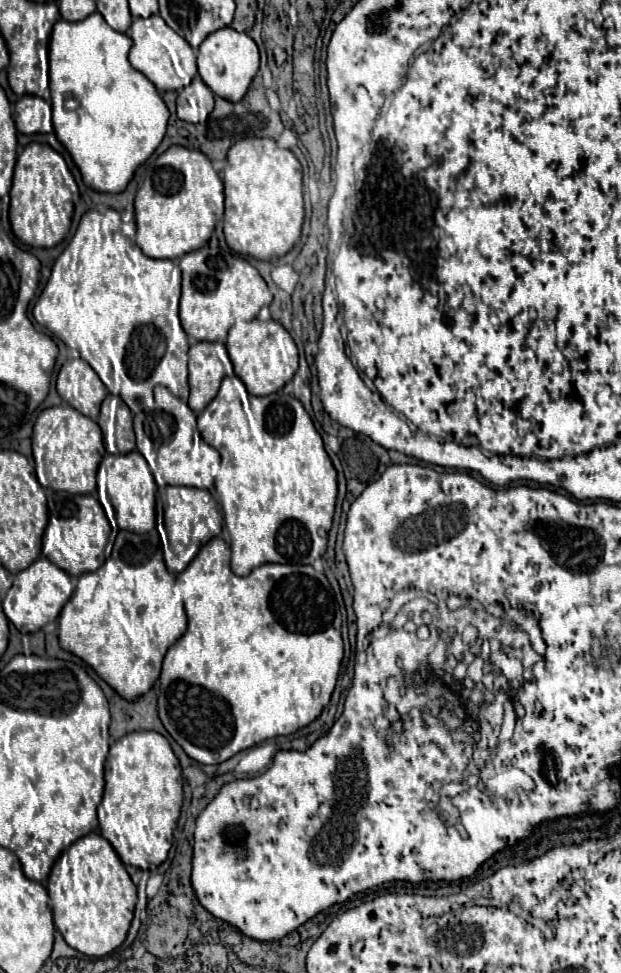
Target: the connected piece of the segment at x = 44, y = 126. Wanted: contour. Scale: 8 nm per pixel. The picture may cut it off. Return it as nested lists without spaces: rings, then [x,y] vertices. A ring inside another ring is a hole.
[[[23,96],[15,104],[15,126],[23,134],[51,132],[51,104],[37,96]]]

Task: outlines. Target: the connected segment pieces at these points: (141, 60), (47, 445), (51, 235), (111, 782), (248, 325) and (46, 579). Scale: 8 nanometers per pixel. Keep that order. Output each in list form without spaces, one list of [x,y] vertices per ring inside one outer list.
[[[153,14],[149,18],[135,18],[127,34],[133,40],[133,46],[129,50],[131,66],[141,74],[145,74],[159,92],[179,90],[192,82],[197,74],[195,52],[179,34],[175,34],[165,24],[165,20],[159,14]]]
[[[63,404],[43,410],[37,416],[32,435],[32,455],[37,480],[43,487],[69,494],[93,494],[97,466],[103,454],[105,446],[101,428],[75,408]]]
[[[37,142],[29,144],[17,158],[9,196],[9,220],[13,234],[23,244],[37,248],[53,248],[67,236],[74,211],[71,198],[80,198],[78,186],[65,158],[49,145]]]
[[[129,732],[110,747],[105,762],[103,800],[97,808],[101,834],[125,864],[155,870],[165,862],[183,804],[183,778],[177,756],[157,732]]]
[[[237,320],[229,330],[225,346],[233,362],[235,374],[253,396],[267,396],[281,390],[297,370],[297,346],[289,332],[275,320]]]
[[[39,558],[13,578],[13,586],[9,588],[3,600],[3,610],[21,634],[31,634],[55,622],[59,618],[61,608],[71,598],[71,594],[73,594],[71,576],[65,570],[57,568],[53,562],[49,562],[47,558]]]

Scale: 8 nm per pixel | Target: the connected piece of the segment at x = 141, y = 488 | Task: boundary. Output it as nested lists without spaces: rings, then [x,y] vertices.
[[[137,452],[107,456],[101,462],[107,470],[107,494],[112,505],[104,505],[104,512],[111,526],[111,533],[105,552],[112,552],[117,534],[121,530],[149,532],[155,528],[155,490],[157,484],[149,470],[147,460]]]

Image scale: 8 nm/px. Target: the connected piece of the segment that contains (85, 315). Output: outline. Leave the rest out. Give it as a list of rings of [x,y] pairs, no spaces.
[[[89,210],[83,214],[79,228],[55,260],[51,278],[41,292],[33,316],[35,320],[61,338],[69,348],[77,348],[81,358],[97,372],[113,396],[121,396],[133,414],[141,412],[151,400],[157,384],[181,400],[187,400],[187,350],[189,338],[181,328],[179,302],[181,270],[173,260],[147,258],[135,244],[135,221],[123,222],[115,210],[105,214]]]

